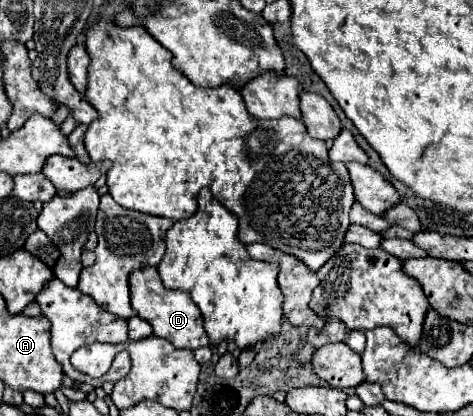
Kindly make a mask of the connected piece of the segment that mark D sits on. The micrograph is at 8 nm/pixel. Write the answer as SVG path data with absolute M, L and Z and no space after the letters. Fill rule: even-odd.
M146 266L130 272L130 300L136 314L146 322L150 322L150 326L154 328L154 336L172 342L176 348L188 348L188 350L196 350L200 346L210 344L208 334L202 326L200 310L196 308L196 304L192 304L192 298L186 292L164 288L158 270L154 266Z

